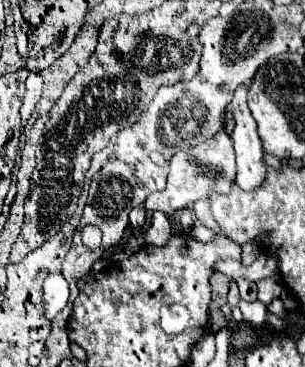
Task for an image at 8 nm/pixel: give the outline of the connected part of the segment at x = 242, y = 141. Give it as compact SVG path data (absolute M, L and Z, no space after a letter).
M240 85L234 91L230 103L236 127L232 131L234 151L236 151L236 185L244 191L256 189L266 177L266 163L262 161L262 143L256 133L256 121L246 105L248 85Z

